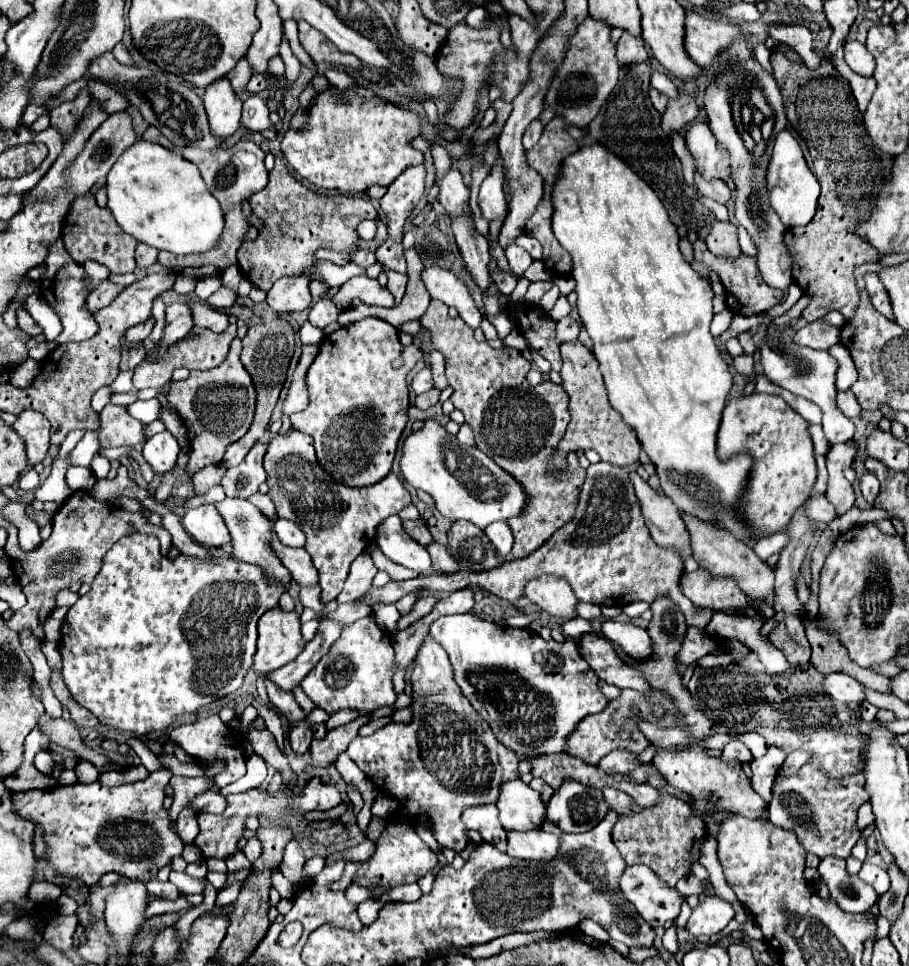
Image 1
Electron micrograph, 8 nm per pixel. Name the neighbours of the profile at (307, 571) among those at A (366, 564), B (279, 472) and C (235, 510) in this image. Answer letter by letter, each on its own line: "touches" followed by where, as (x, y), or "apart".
A: apart
B: touches (312, 564)
C: touches (278, 557)

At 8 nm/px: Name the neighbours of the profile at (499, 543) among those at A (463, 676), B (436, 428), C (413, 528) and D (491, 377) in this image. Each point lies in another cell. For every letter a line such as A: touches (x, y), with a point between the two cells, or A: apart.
A: apart
B: touches (494, 521)
C: apart
D: touches (512, 536)

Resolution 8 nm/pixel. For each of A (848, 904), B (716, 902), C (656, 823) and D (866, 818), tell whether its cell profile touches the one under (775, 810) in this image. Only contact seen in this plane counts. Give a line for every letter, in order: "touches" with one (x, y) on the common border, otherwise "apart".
A: touches (834, 856)
B: apart
C: apart
D: touches (856, 814)

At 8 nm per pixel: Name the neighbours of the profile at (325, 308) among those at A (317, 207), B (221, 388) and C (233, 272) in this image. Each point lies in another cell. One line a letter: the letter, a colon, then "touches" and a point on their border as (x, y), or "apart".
A: apart
B: apart
C: apart

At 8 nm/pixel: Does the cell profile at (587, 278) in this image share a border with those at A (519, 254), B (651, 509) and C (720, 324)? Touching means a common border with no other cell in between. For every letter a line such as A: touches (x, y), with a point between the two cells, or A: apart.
A: apart
B: touches (671, 498)
C: touches (710, 331)

